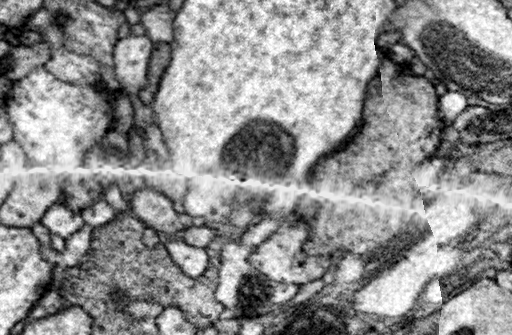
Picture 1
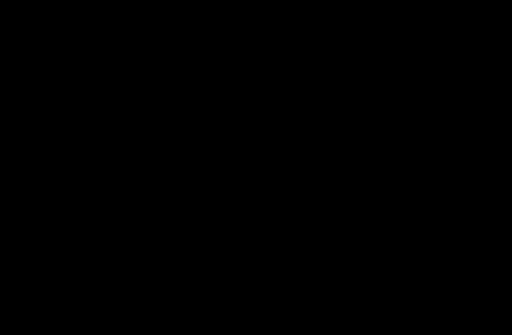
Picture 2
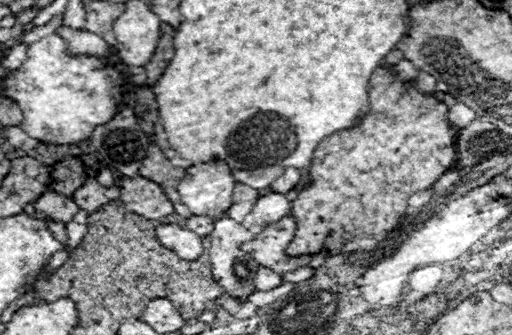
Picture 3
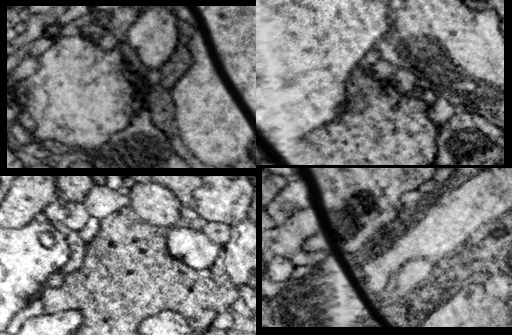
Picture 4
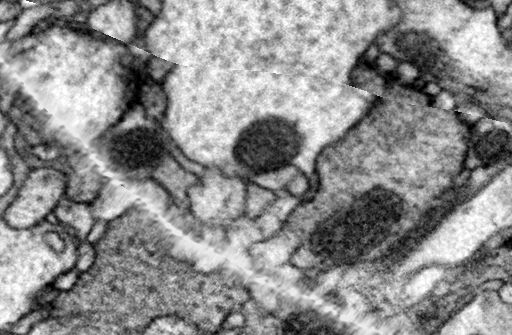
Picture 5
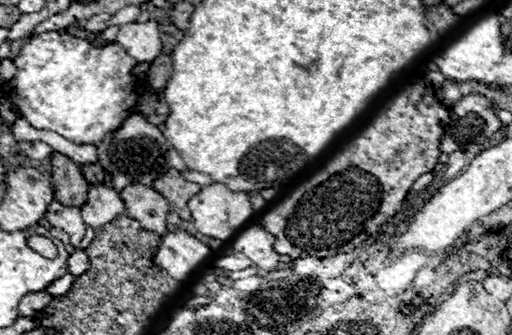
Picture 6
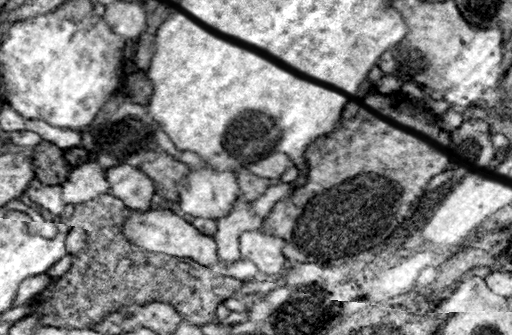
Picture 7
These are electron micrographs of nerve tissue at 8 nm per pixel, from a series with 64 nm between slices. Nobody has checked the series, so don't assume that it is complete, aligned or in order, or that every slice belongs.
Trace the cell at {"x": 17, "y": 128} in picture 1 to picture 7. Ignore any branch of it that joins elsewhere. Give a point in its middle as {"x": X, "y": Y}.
{"x": 63, "y": 66}

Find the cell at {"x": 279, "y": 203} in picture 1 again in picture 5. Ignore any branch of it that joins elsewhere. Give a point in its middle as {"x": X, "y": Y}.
{"x": 301, "y": 184}

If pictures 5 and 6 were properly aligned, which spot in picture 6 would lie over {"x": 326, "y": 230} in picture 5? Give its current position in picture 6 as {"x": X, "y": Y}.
{"x": 304, "y": 215}

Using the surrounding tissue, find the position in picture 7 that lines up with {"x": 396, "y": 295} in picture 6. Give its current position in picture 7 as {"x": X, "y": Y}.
{"x": 398, "y": 296}

